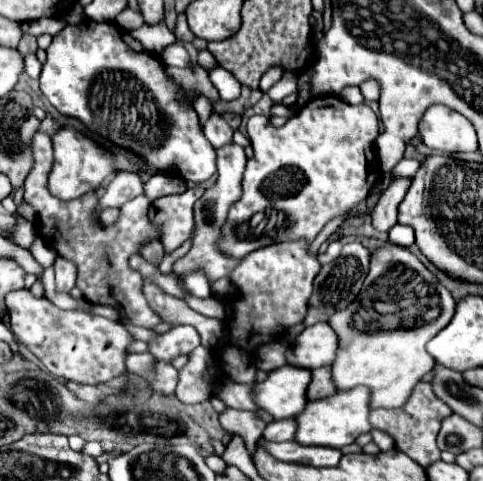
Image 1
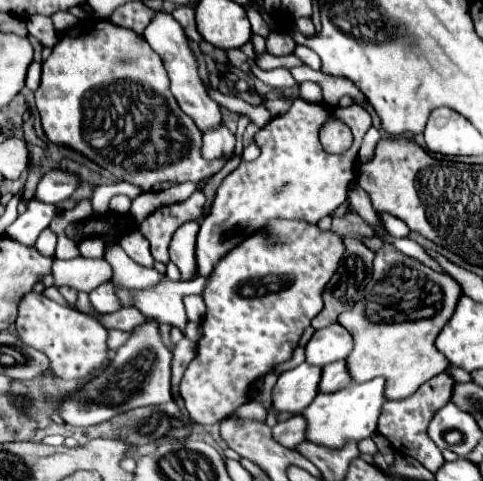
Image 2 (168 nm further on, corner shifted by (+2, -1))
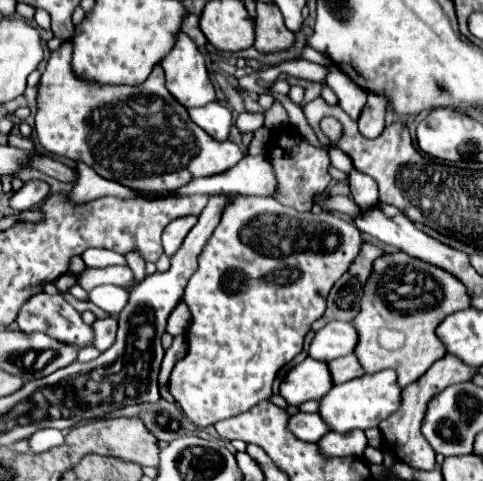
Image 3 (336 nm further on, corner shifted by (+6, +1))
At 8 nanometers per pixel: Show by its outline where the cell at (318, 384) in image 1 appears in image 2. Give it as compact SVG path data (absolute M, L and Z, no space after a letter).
M336 361L332 365L326 365L322 369L322 381L320 381L320 393L334 393L342 387L352 383L352 377L348 373L346 361Z

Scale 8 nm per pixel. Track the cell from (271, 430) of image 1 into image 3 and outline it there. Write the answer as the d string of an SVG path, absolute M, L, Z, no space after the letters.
M296 413L288 419L288 431L292 431L292 435L302 441L316 443L322 435L328 433L328 427L318 413Z

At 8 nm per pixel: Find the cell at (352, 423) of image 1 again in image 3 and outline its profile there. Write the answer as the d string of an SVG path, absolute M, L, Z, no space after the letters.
M392 369L378 371L372 375L362 375L358 379L352 379L342 385L334 385L322 399L320 399L320 417L324 423L328 423L330 431L346 433L352 429L370 429L378 427L378 423L386 417L390 417L398 405L400 405L400 393L402 389L396 383L396 373Z

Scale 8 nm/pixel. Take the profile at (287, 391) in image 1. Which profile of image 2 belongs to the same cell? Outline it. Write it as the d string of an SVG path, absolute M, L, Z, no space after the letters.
M302 363L296 369L284 371L272 389L272 403L278 411L302 413L318 395L322 369Z

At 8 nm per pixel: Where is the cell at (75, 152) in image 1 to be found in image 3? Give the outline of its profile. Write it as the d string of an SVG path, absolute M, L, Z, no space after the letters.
M32 179L32 181L26 181L20 191L16 191L10 199L10 205L16 209L16 211L26 211L38 203L44 203L46 197L50 195L50 185L46 181L40 181L40 179Z

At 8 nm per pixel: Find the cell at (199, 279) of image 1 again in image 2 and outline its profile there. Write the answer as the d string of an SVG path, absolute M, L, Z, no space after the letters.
M188 221L180 229L176 229L168 253L170 261L178 265L182 273L182 281L190 281L194 269L194 249L196 249L196 233L198 233L198 221Z

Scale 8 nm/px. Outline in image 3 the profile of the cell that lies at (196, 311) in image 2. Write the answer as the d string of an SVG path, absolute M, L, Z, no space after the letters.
M180 301L174 311L170 313L170 319L168 319L168 325L166 325L166 331L170 335L184 335L186 329L190 325L190 311L188 311L188 305L184 301Z

